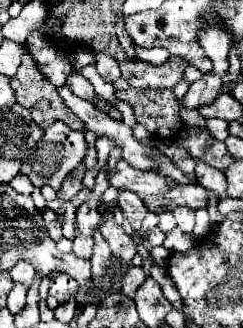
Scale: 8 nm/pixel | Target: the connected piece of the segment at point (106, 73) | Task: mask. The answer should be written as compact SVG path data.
M95 53L95 61L97 61L97 71L101 73L101 77L107 81L107 83L113 83L121 77L121 71L119 71L119 63L113 55L107 55L107 53Z

